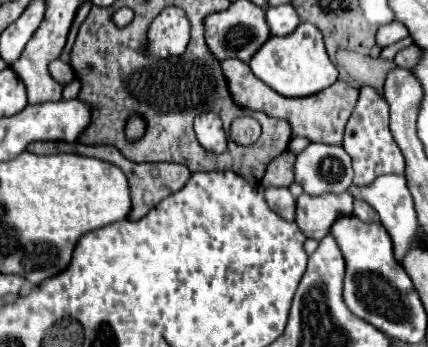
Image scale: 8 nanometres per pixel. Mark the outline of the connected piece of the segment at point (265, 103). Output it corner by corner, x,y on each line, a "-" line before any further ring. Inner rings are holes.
226,59
222,63
222,71
224,71
224,77
228,79
228,91
230,91
232,99
236,99
236,105
240,105
244,109
264,111
266,115
272,115
278,119
286,119
292,127
292,137
306,137
306,139
316,141
316,143
320,141
320,143
328,143
328,145
342,145
346,121
348,121
350,113
354,111
356,99
360,95
356,87
350,87
348,83
336,81
328,89
314,93
310,97
288,99
288,97
282,97
276,91
272,91
260,79
256,79
244,61

